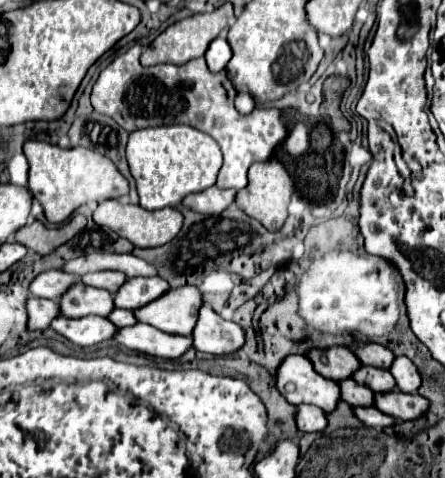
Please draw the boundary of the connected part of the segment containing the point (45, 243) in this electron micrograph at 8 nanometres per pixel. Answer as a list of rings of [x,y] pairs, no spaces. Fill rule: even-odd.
[[[74,215],[68,223],[64,223],[62,227],[44,227],[40,221],[32,221],[28,225],[24,225],[18,233],[16,233],[16,241],[20,245],[24,245],[26,249],[32,249],[40,255],[48,255],[52,253],[56,247],[64,245],[66,241],[70,241],[78,231],[82,231],[86,227],[86,217],[84,215]]]

